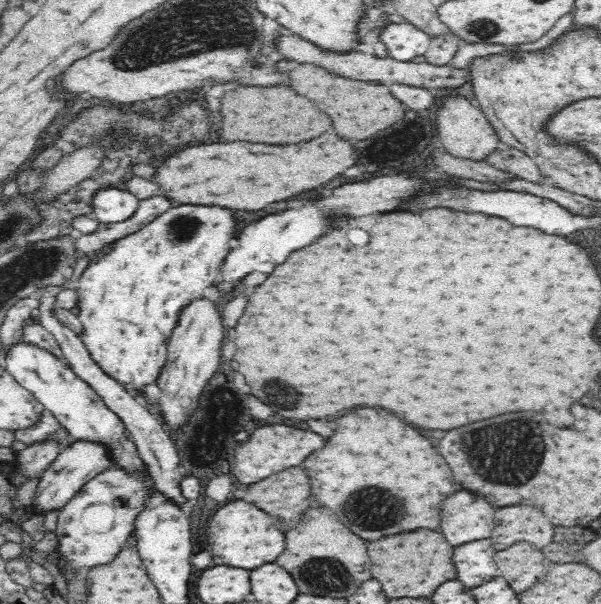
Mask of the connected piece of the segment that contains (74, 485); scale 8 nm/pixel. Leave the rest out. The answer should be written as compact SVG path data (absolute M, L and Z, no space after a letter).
M75 440L60 450L59 455L42 473L31 505L36 509L37 515L46 515L50 511L62 509L81 490L81 487L90 481L97 473L113 469L113 461L109 459L107 451L97 443Z

